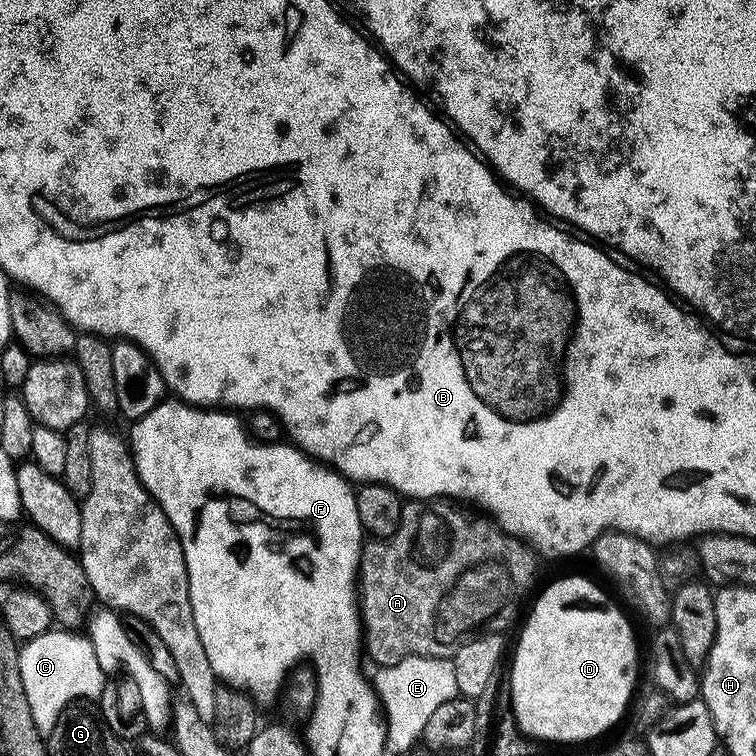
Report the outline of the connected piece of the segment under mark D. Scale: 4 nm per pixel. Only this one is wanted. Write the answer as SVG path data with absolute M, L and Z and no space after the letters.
M568 576L557 584L552 584L540 596L540 601L532 608L532 617L520 636L520 645L516 648L516 661L512 664L512 713L516 715L518 726L525 736L533 742L545 740L548 744L584 744L587 740L596 740L604 736L624 716L624 711L633 703L632 691L636 688L636 667L640 664L640 648L636 645L636 632L630 621L624 617L620 608L612 608L608 596L592 580L584 576Z

